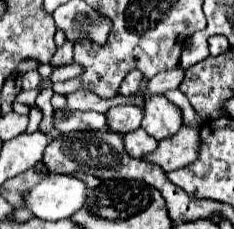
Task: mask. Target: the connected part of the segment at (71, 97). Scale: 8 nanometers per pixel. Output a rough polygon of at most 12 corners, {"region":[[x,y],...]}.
{"region":[[147,80],[136,94],[100,99],[90,91],[68,93],[66,107],[52,119],[66,119],[74,111],[106,113],[117,105],[143,107]]}

